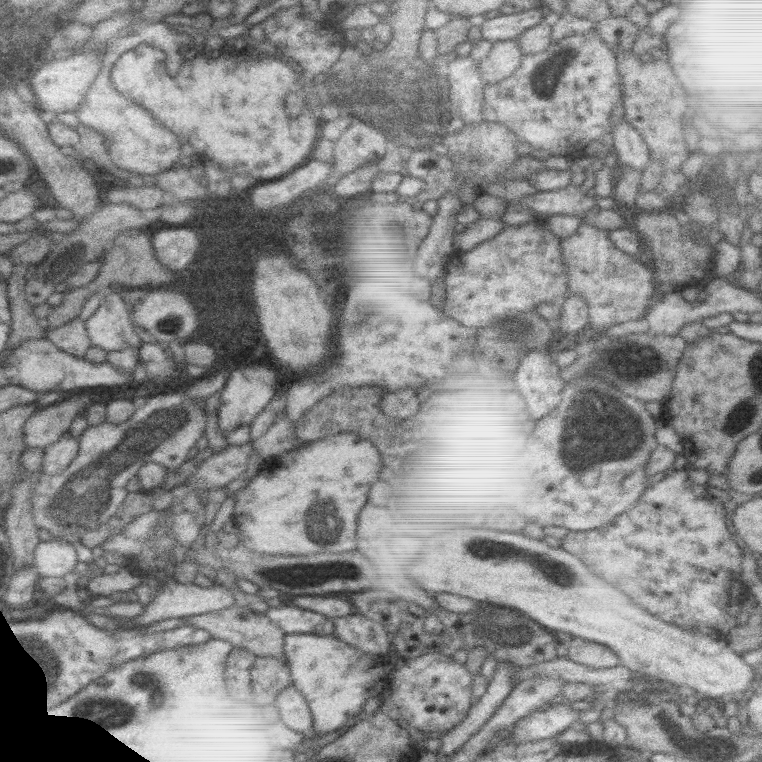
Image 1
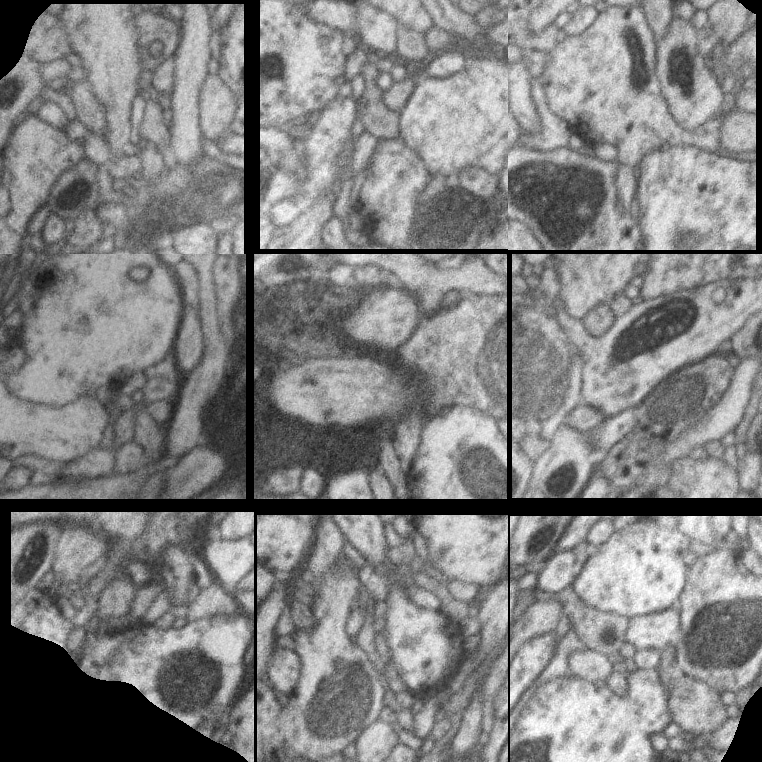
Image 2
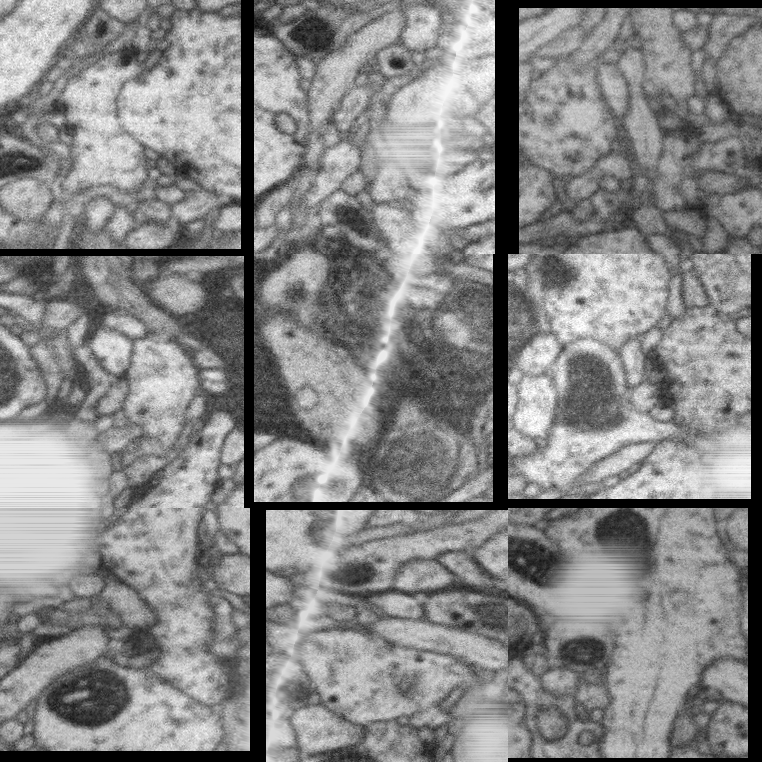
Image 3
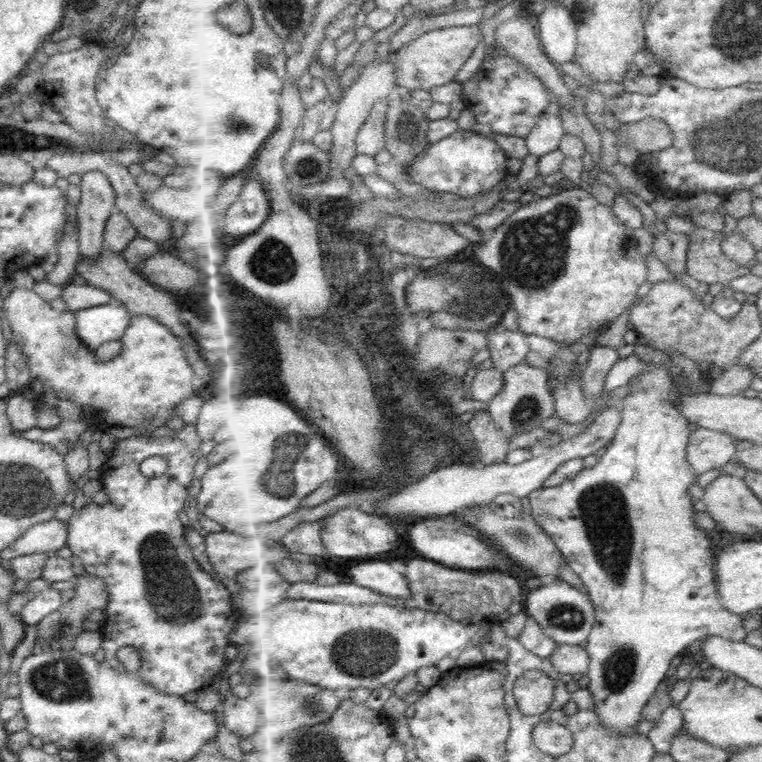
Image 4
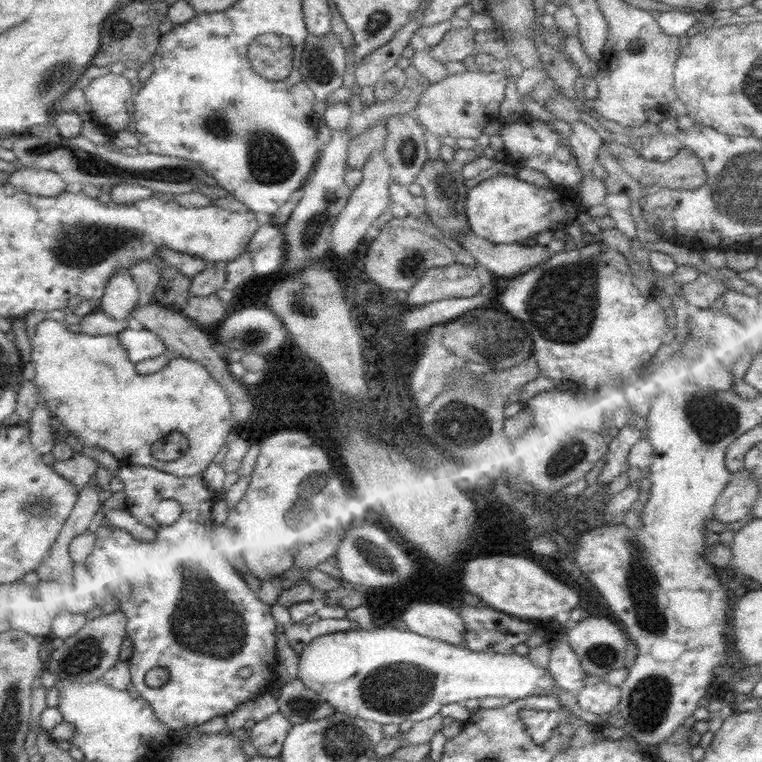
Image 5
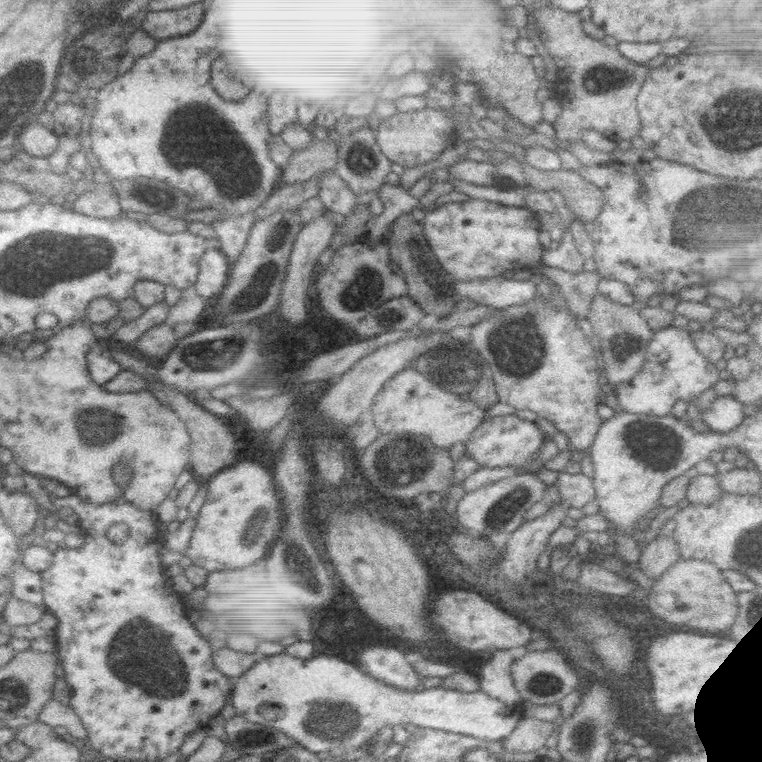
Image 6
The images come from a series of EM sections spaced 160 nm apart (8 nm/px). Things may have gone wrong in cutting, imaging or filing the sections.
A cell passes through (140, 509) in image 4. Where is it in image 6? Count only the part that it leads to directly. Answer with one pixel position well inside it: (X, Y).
(140, 677)

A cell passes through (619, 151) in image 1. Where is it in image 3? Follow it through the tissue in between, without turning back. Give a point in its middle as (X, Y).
(612, 85)

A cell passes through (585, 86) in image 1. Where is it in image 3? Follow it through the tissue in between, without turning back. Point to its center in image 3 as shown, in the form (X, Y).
(562, 125)

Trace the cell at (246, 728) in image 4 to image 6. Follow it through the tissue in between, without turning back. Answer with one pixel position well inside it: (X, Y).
(209, 752)

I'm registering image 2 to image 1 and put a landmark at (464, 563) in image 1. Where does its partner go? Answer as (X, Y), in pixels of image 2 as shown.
(611, 387)

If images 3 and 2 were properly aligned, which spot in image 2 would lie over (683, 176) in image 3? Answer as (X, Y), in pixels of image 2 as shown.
(408, 3)

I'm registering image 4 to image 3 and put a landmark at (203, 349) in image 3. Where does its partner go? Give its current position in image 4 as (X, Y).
(182, 319)

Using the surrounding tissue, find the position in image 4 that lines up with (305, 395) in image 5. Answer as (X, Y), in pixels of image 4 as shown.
(278, 357)

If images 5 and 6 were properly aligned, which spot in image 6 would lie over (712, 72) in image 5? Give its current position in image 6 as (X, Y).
(672, 105)

